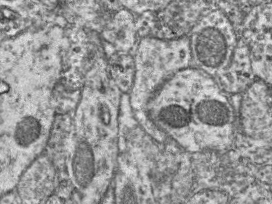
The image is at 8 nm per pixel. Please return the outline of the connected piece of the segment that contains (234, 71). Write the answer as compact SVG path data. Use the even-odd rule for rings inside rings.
M242 37L237 41L229 66L213 78L227 95L243 93L256 79L251 66L250 48Z

